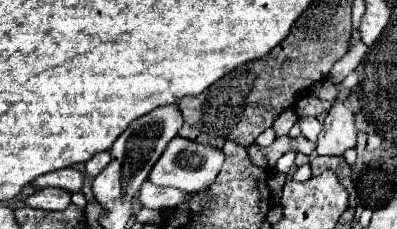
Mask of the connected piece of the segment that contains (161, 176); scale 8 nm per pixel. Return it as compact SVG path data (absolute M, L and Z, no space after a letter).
M175 137L169 141L167 149L163 151L163 155L159 157L159 161L155 163L155 167L149 173L149 181L153 185L161 185L161 187L177 187L181 191L187 193L195 193L205 189L219 173L223 163L223 153L217 151L211 145L201 145L195 141L189 141L185 137Z

